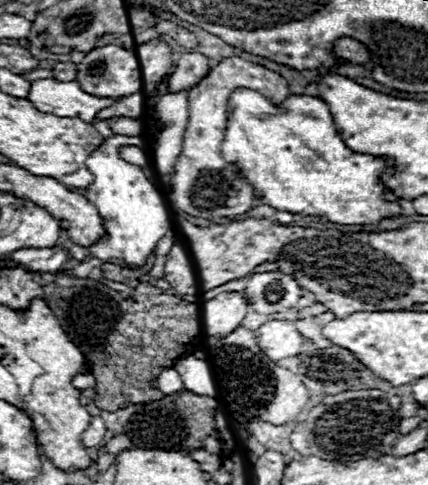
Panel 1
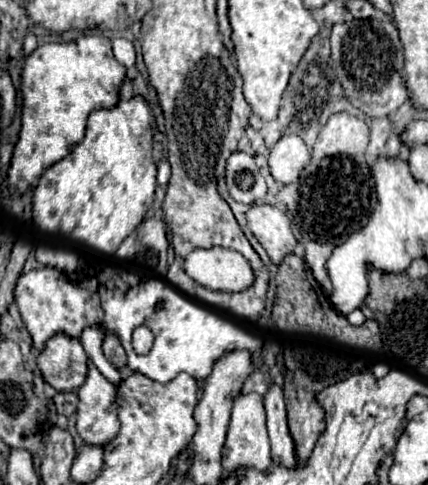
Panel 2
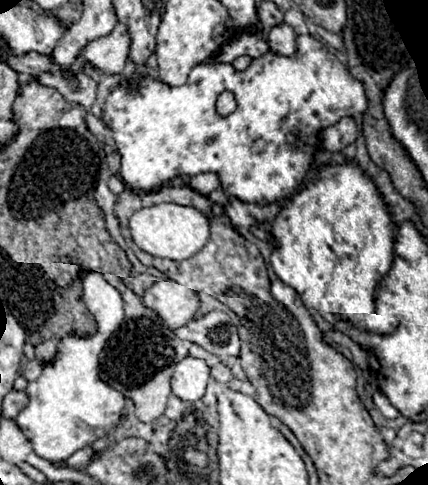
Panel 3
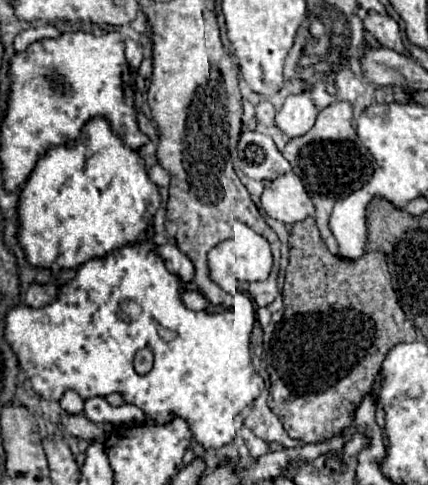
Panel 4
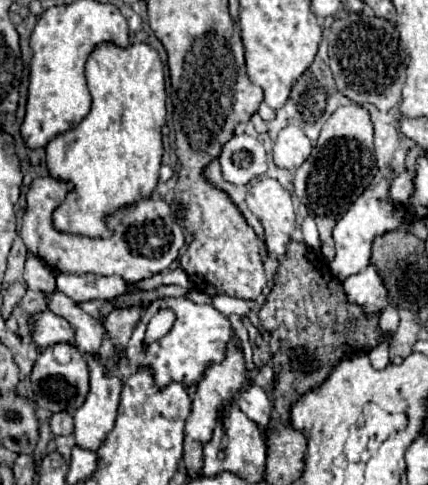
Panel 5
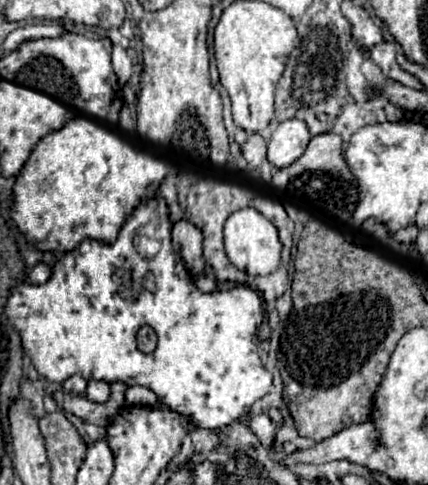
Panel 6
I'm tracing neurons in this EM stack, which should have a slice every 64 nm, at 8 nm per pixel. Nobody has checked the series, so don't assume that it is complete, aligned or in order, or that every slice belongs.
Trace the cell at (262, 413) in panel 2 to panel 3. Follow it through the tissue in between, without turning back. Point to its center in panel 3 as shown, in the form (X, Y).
(107, 54)

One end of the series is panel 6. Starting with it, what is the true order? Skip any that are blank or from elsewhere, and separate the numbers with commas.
6, 4, 3, 2, 1, 5

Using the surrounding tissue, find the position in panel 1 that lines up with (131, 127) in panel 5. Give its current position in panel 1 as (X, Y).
(330, 189)

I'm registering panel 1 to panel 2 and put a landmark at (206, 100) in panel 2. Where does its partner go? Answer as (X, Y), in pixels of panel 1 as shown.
(358, 274)

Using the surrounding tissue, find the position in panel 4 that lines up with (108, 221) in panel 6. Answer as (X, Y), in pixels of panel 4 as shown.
(101, 247)

